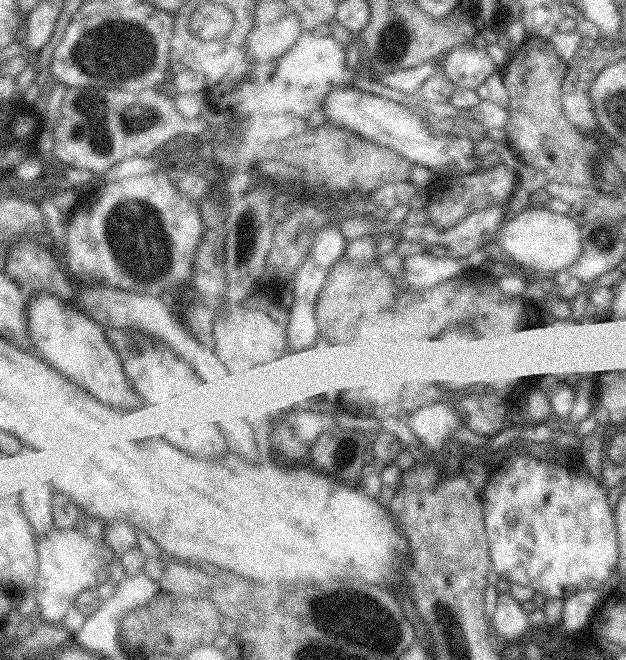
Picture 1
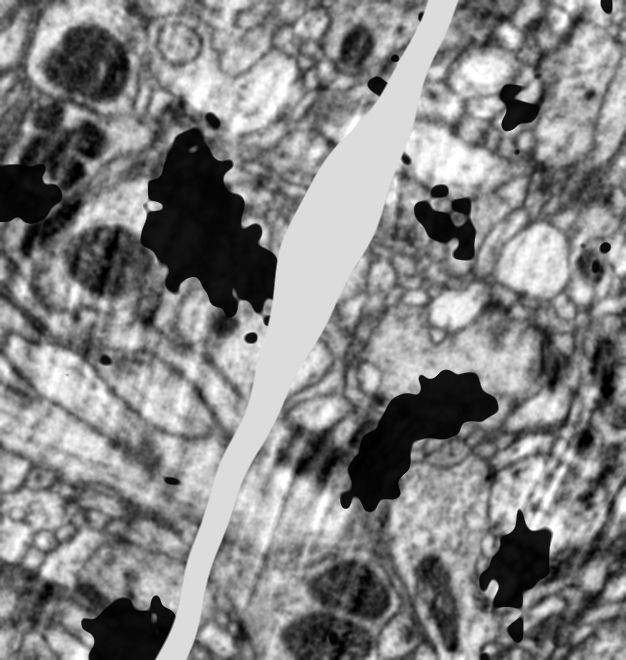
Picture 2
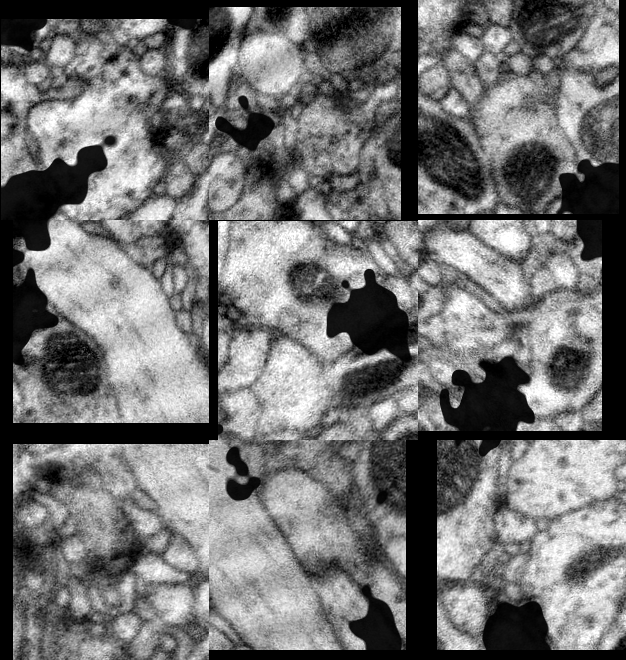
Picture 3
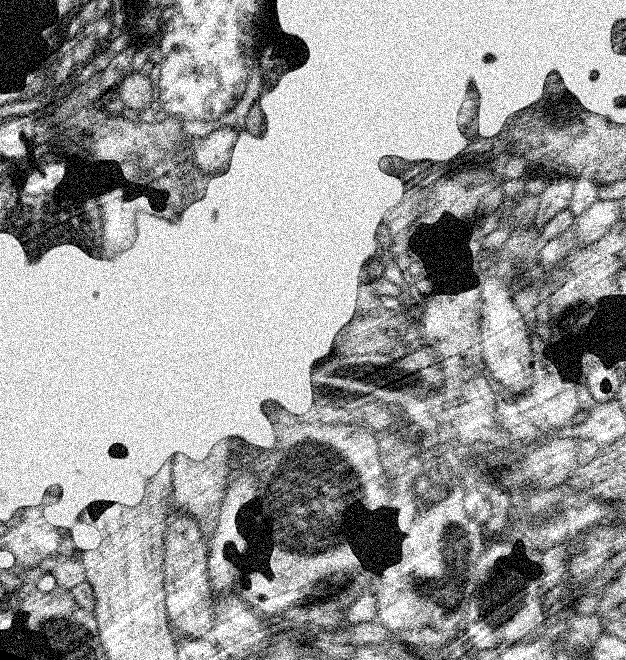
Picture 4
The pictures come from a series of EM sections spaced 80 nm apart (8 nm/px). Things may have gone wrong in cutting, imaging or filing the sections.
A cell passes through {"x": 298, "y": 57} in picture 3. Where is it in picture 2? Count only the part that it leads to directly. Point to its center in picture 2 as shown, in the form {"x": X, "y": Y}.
{"x": 535, "y": 260}

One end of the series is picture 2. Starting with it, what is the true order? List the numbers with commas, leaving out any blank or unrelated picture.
2, 1, 4, 3

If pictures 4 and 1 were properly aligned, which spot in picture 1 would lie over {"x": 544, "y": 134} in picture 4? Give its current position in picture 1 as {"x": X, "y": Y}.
{"x": 551, "y": 163}

